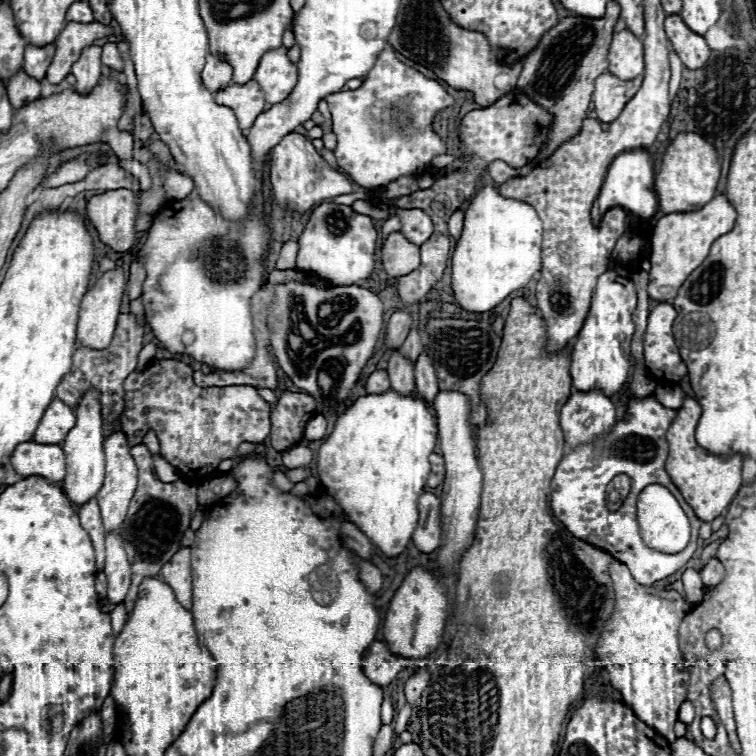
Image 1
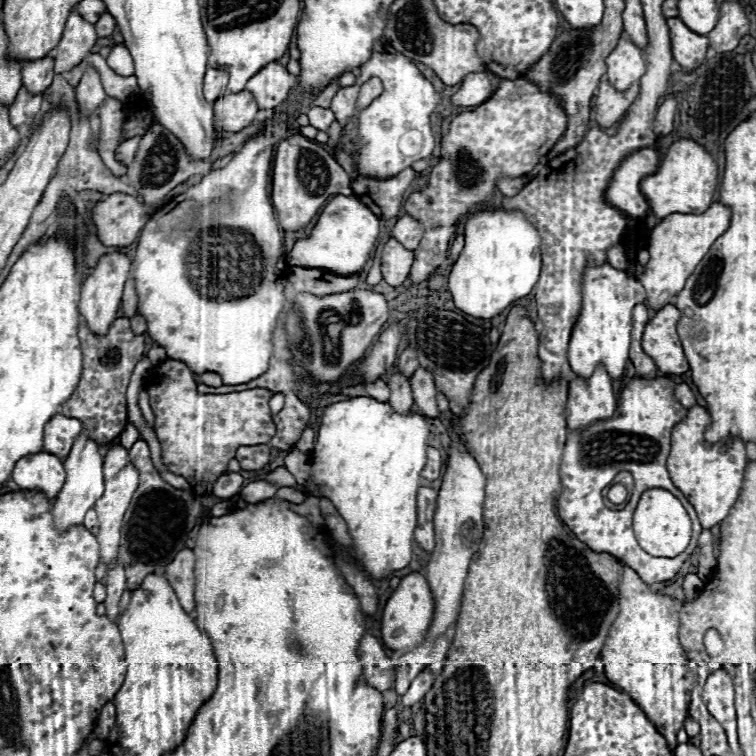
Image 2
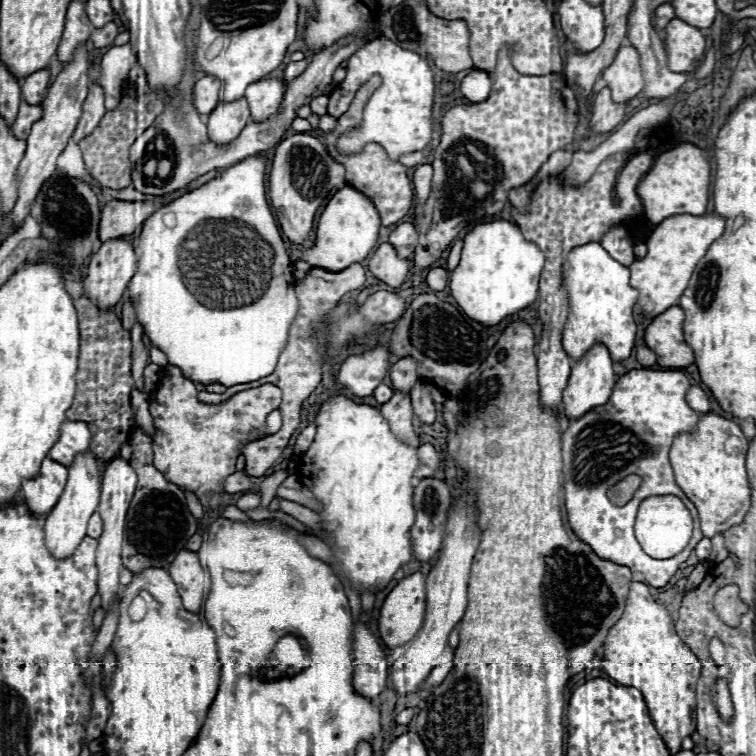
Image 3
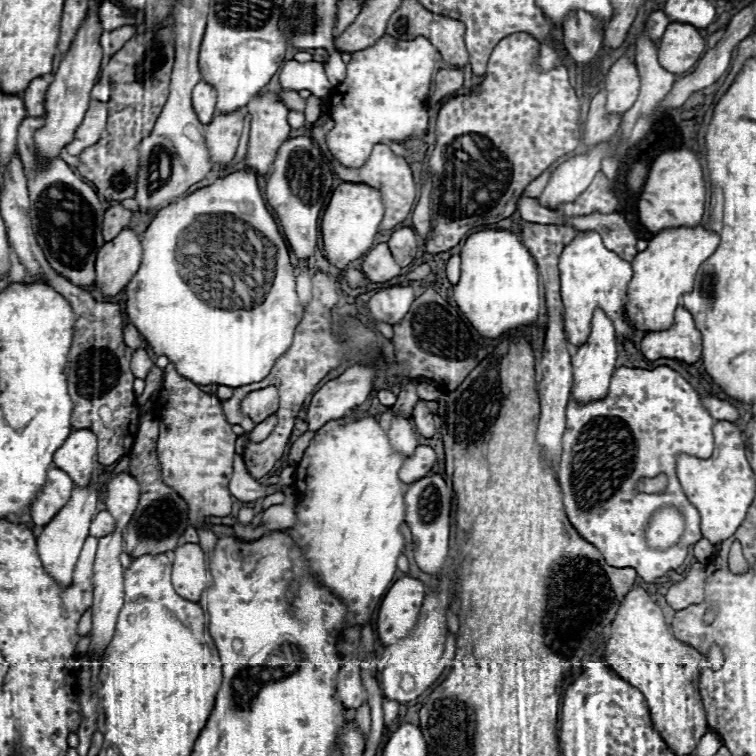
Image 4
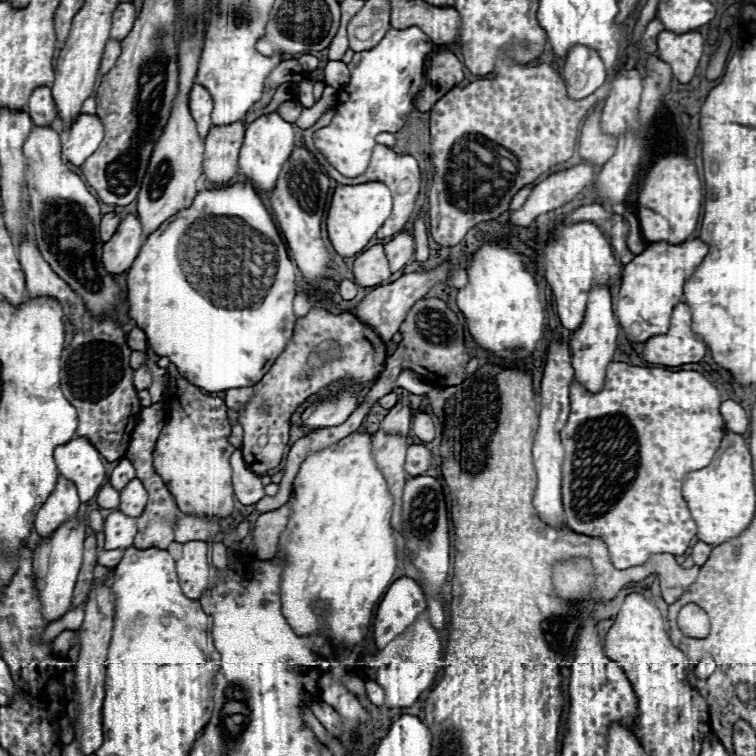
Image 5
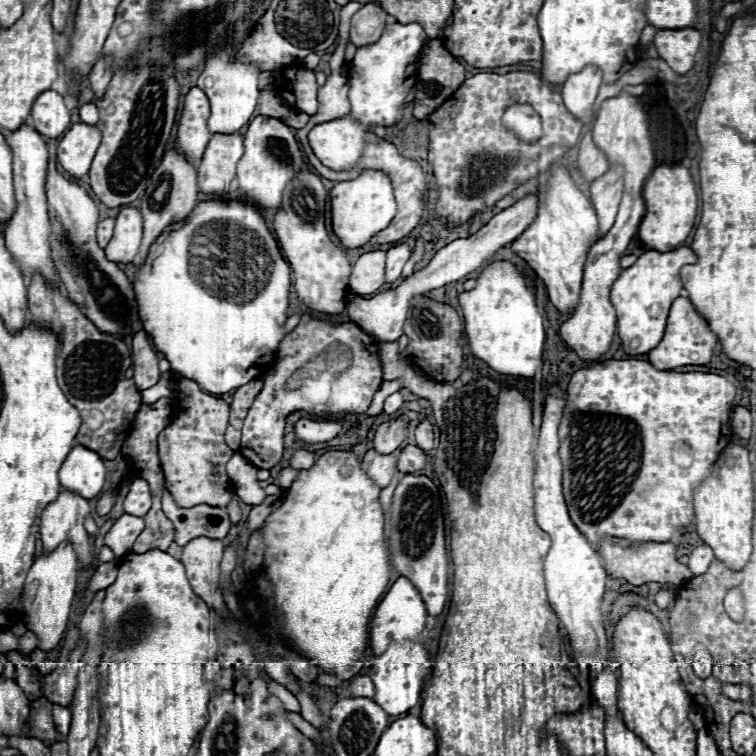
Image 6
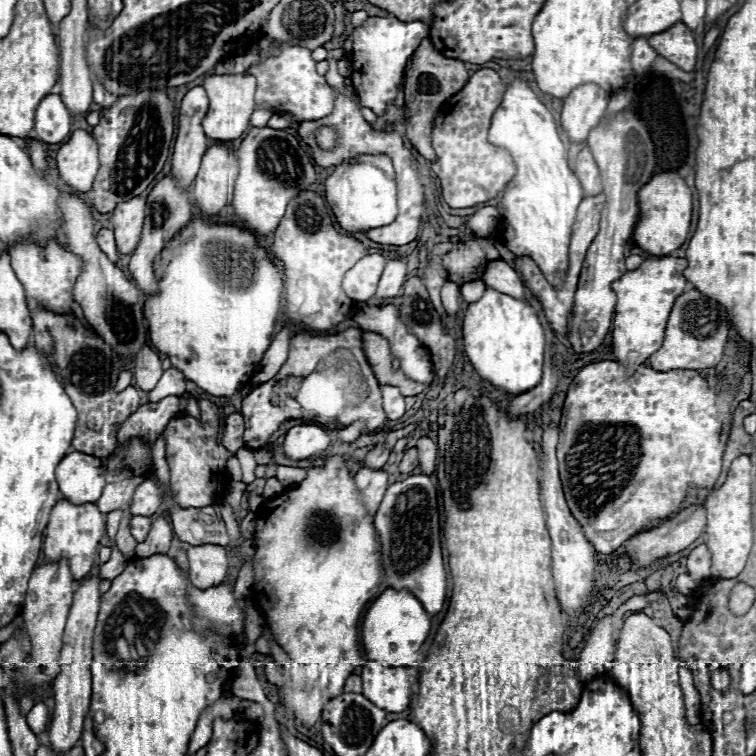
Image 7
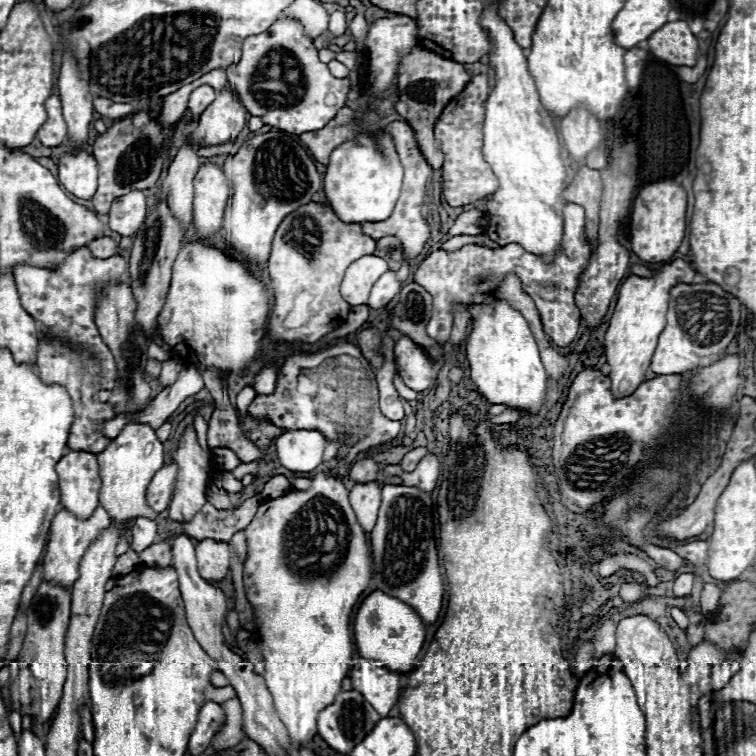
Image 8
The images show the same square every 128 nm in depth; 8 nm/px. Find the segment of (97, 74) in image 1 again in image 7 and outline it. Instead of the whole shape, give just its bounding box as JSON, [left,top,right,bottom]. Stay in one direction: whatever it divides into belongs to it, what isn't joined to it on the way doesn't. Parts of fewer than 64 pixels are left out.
[56,130,98,192]

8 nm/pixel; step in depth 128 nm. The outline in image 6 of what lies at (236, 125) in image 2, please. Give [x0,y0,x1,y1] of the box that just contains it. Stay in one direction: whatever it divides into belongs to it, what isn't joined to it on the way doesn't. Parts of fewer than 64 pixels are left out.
[198,132,242,194]

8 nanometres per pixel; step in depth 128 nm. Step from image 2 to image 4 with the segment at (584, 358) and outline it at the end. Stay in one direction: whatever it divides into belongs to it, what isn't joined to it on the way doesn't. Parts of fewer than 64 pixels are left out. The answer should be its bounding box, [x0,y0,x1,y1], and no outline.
[560,232,634,346]

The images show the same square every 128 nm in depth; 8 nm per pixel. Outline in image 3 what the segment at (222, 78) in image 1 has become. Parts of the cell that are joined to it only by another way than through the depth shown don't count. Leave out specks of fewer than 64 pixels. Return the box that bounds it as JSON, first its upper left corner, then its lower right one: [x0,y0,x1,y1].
[194,76,220,114]

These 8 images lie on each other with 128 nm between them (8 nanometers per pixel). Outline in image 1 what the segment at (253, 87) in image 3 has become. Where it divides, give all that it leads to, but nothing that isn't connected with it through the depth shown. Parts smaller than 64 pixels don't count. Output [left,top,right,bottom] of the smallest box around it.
[254,46,298,104]

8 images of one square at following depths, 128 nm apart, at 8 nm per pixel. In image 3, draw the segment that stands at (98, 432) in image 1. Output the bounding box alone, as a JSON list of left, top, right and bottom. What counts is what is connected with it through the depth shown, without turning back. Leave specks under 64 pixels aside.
[46,452,100,558]

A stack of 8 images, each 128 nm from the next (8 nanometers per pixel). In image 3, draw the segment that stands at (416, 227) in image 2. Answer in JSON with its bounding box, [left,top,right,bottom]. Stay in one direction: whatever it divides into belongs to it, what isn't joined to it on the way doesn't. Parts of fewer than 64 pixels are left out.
[388,222,418,258]

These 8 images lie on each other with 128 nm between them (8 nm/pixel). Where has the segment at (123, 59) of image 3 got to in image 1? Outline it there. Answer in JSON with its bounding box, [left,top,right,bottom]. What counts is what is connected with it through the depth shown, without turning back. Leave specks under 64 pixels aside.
[102,44,124,72]

